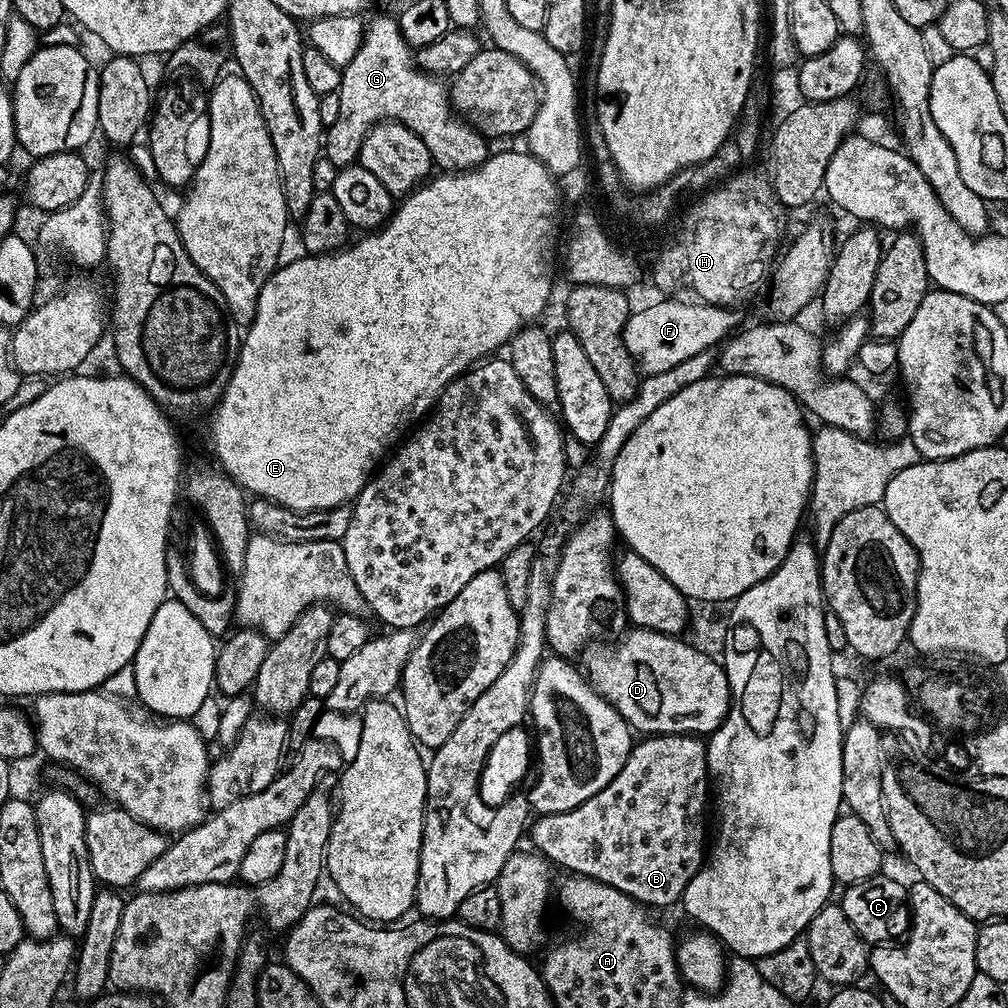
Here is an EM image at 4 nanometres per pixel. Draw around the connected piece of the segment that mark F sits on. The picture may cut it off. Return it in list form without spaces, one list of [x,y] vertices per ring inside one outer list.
[[[660,298],[657,304],[652,304],[641,312],[633,311],[629,315],[624,327],[624,345],[632,359],[638,362],[641,373],[662,374],[662,370],[670,370],[670,366],[678,366],[678,362],[686,362],[686,358],[694,358],[694,354],[702,354],[702,350],[716,348],[741,327],[740,316],[736,313],[739,311],[735,307],[703,302],[691,303],[683,304],[680,298]]]

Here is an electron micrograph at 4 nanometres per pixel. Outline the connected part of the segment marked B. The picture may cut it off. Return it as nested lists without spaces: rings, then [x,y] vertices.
[[[652,734],[641,740],[644,740],[641,744],[633,743],[622,770],[594,798],[574,810],[537,815],[531,821],[530,836],[532,832],[531,847],[557,869],[594,878],[614,890],[622,890],[637,904],[656,909],[675,900],[677,903],[690,878],[706,863],[704,811],[710,808],[708,750],[705,741],[696,734]]]

